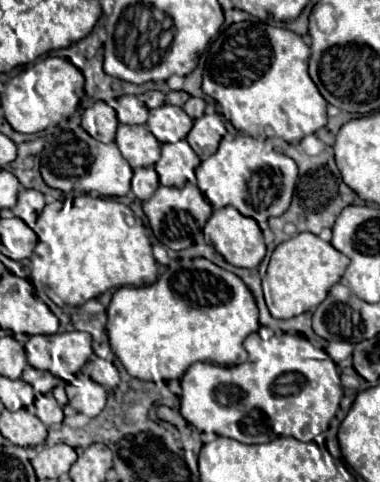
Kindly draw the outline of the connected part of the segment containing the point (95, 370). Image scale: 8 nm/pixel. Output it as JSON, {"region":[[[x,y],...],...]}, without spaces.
{"region":[[[93,358],[93,360],[89,360],[89,362],[87,362],[87,372],[89,372],[89,376],[91,376],[97,384],[101,384],[103,388],[113,390],[113,388],[117,388],[117,384],[119,384],[119,372],[117,372],[117,368],[113,366],[113,362],[107,362],[107,360],[103,360],[103,358]]]}

